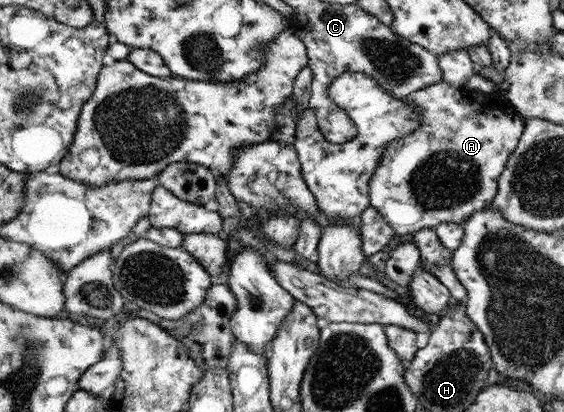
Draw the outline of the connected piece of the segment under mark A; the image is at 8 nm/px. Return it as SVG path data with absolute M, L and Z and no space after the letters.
M446 81L420 88L404 102L420 108L425 120L418 130L386 146L381 164L369 184L372 206L395 234L400 235L433 228L446 221L469 222L474 212L481 211L496 198L506 163L525 134L524 117L497 93L475 92L468 86L456 87Z

